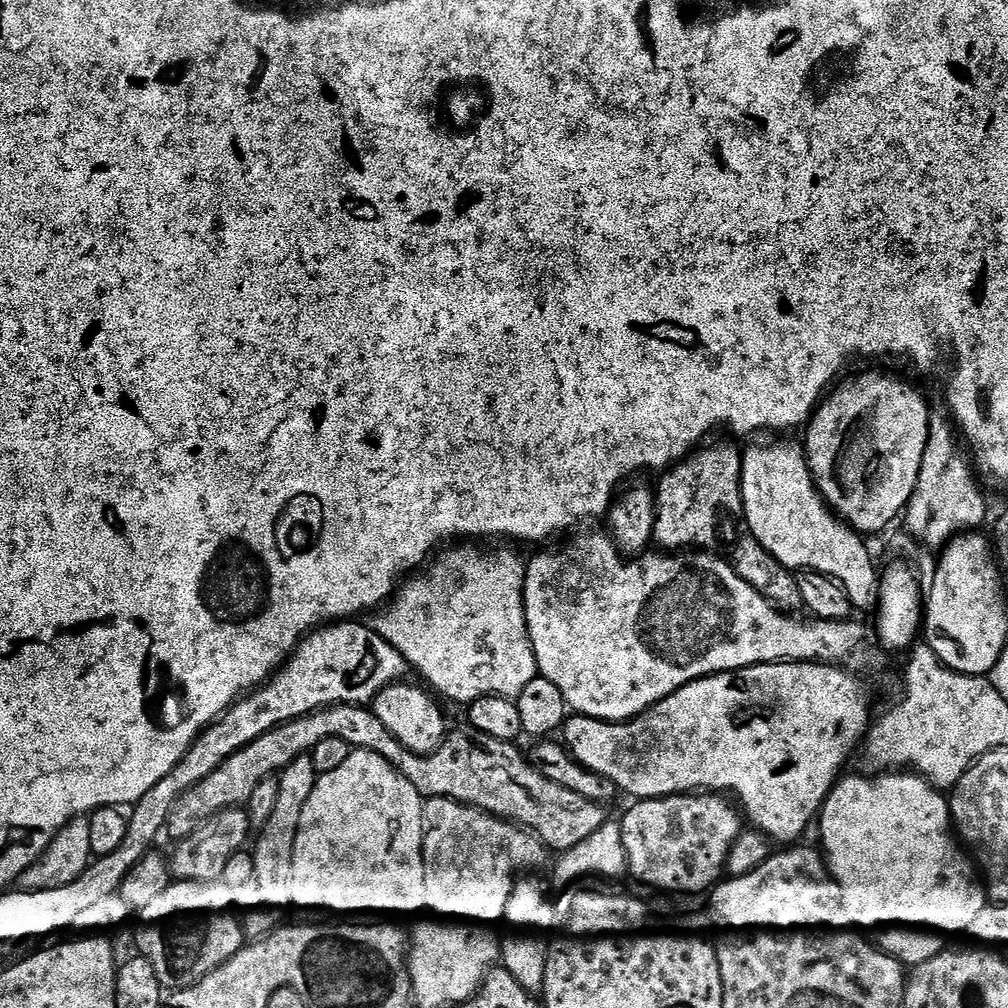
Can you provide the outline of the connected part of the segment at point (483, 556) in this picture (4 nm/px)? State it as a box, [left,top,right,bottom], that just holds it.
[371,546,538,706]

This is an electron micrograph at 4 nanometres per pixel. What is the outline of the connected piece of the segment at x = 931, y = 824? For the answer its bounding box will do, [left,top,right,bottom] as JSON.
[818,774,990,966]

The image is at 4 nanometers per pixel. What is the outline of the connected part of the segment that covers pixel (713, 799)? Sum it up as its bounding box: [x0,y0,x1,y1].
[620,792,742,893]

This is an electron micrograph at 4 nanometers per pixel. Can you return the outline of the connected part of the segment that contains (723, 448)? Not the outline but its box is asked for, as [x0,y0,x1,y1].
[655,444,745,550]

